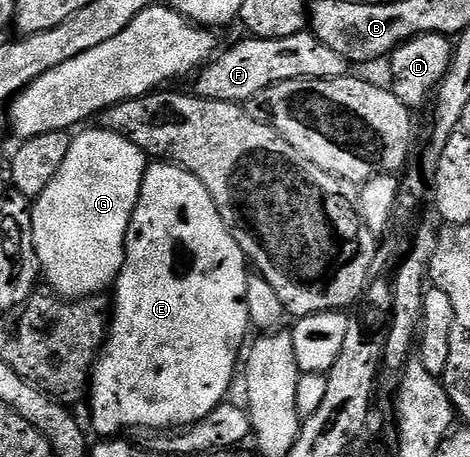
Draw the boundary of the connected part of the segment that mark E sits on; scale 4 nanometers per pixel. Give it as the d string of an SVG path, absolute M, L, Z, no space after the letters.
M152 162L144 172L142 190L138 194L138 202L134 206L134 214L130 218L130 226L124 243L124 265L120 275L114 281L116 288L116 304L110 308L110 323L104 347L96 357L90 377L90 400L92 396L92 428L97 437L112 438L119 428L152 428L151 430L171 430L184 428L187 424L197 424L229 399L228 391L232 388L232 379L237 379L238 365L242 360L242 349L245 347L244 335L250 332L248 307L246 306L246 290L250 264L246 259L242 246L234 238L234 234L222 222L222 214L218 214L218 206L214 206L214 198L210 198L210 190L198 182L194 174L181 168L175 162Z

